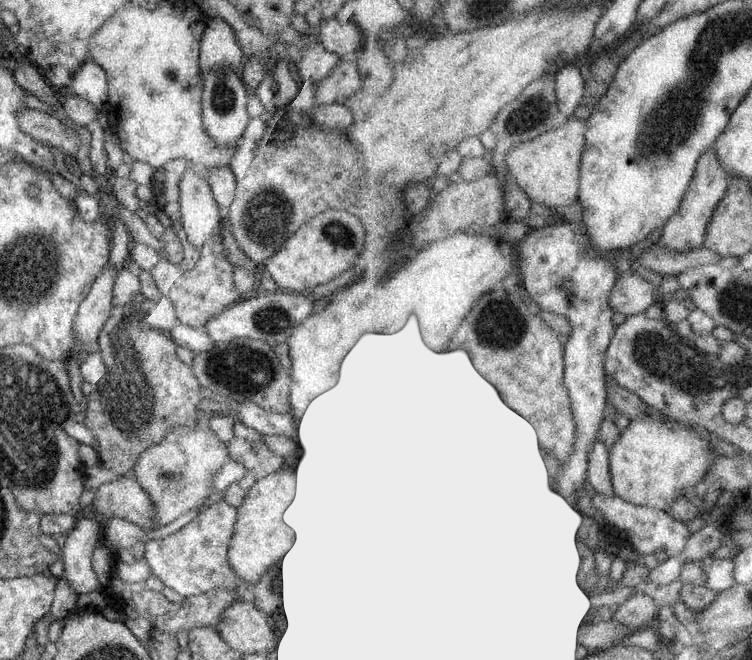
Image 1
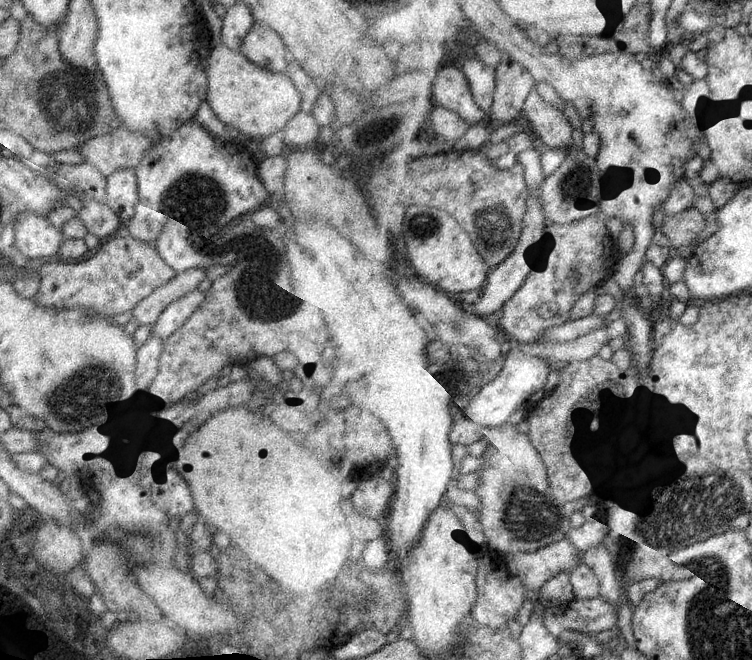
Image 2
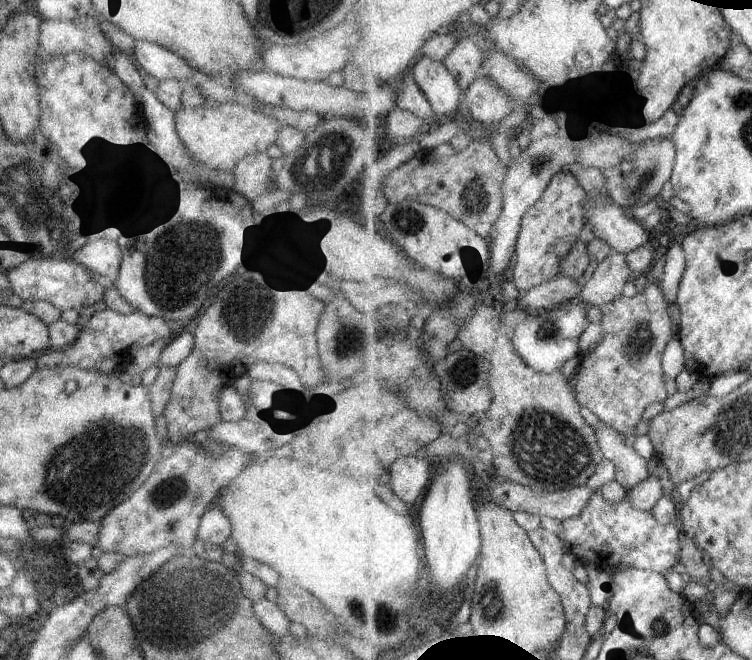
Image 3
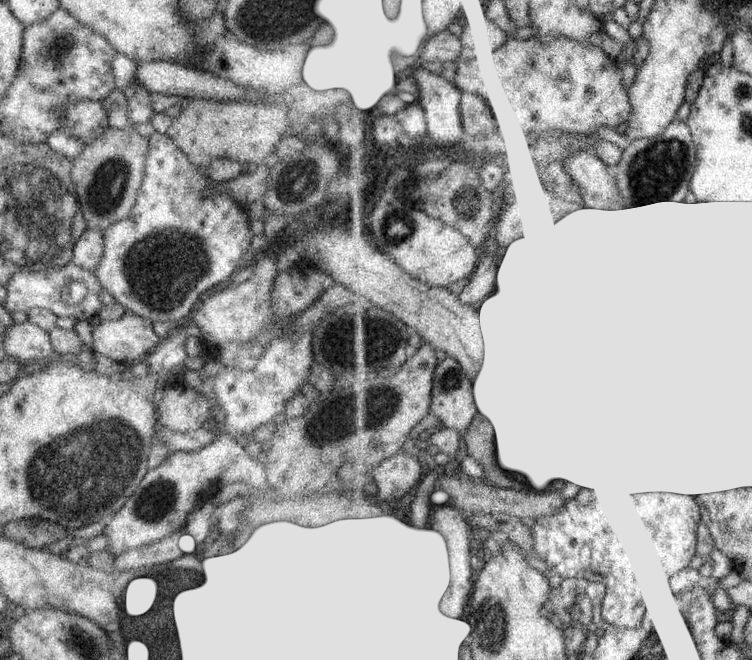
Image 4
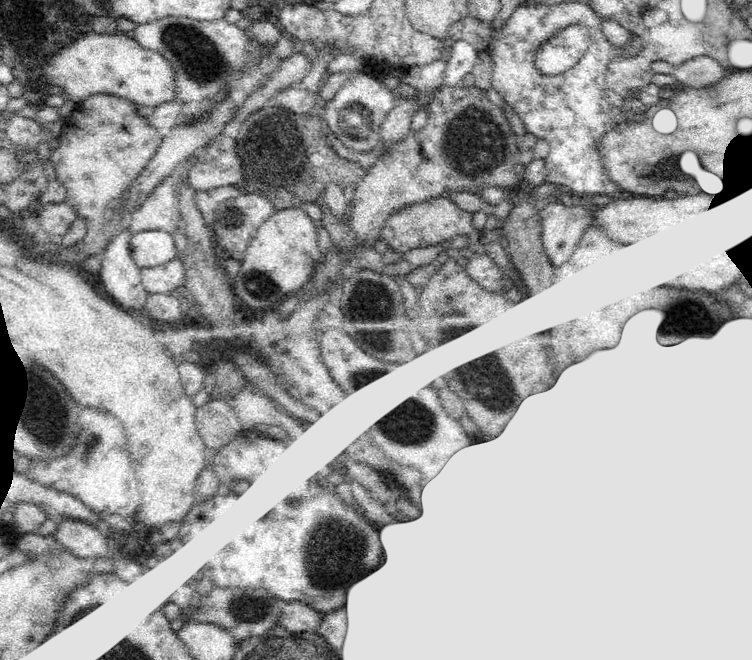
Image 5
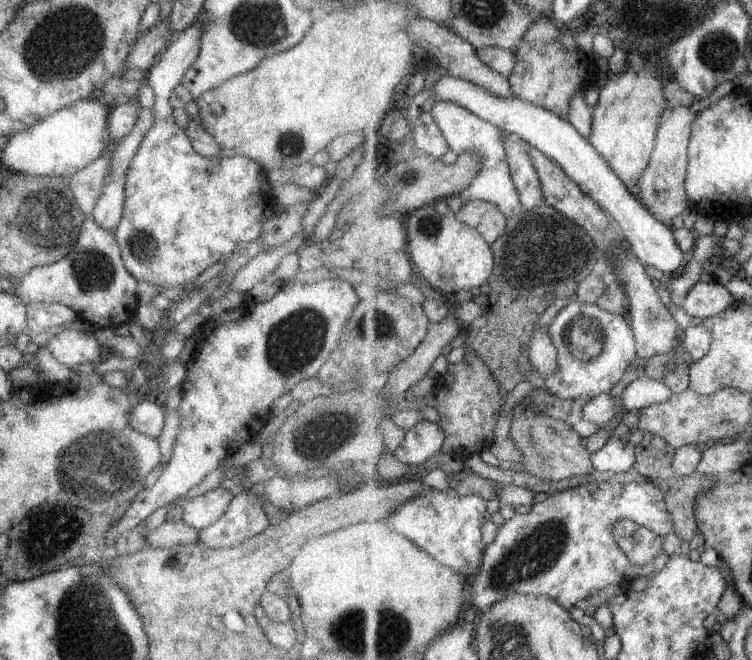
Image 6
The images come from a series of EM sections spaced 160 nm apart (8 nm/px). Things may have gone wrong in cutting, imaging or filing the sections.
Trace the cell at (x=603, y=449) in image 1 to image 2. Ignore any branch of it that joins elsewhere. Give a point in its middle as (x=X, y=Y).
(x=146, y=357)

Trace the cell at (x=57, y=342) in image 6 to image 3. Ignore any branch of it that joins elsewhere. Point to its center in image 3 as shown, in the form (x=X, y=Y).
(x=13, y=333)

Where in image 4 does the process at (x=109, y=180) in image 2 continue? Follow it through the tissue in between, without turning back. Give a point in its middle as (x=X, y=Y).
(x=86, y=253)

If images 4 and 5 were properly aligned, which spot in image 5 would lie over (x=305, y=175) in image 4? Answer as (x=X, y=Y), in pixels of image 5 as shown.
(x=210, y=384)

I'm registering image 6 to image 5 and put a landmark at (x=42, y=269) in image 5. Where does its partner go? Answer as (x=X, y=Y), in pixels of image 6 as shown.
(x=443, y=11)

